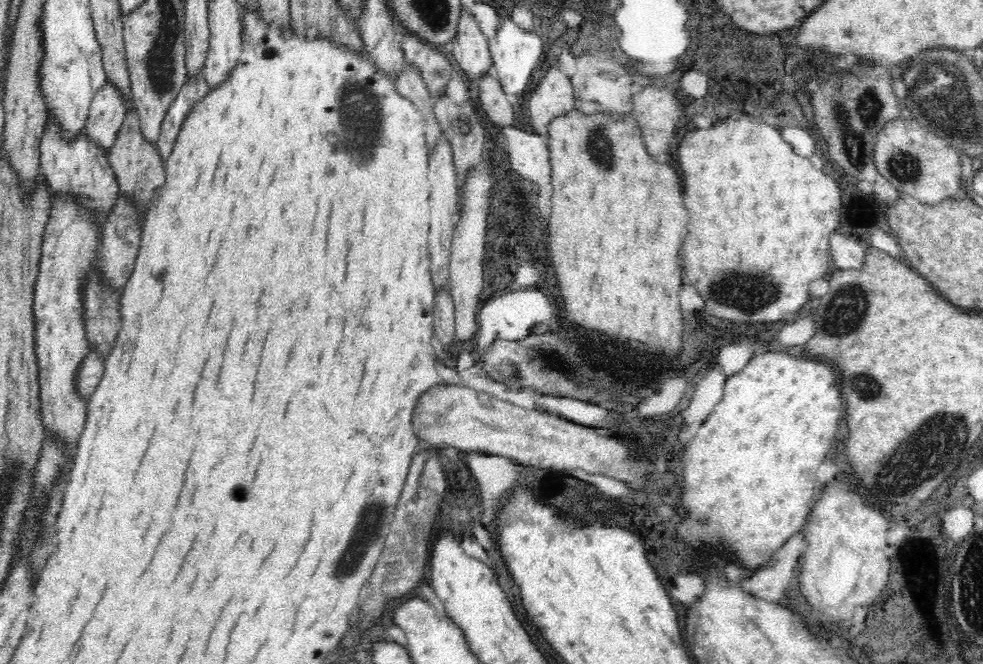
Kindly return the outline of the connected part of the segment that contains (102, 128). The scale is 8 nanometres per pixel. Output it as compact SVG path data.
M106 82L94 96L89 108L85 134L98 147L110 152L126 116L125 98L111 82Z

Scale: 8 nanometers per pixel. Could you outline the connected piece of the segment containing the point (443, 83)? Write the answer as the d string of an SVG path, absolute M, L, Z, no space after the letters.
M402 34L401 49L405 54L405 61L411 66L416 66L420 71L420 77L424 79L430 94L434 98L440 94L446 94L448 82L452 78L454 63L440 53L438 47L432 47L428 43L422 43L414 35Z

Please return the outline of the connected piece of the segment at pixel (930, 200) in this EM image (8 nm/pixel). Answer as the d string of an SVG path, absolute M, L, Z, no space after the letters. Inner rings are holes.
M898 116L876 136L874 164L900 193L909 194L922 204L936 204L955 198L962 189L961 156L951 142L925 122L919 124L914 118L905 120Z

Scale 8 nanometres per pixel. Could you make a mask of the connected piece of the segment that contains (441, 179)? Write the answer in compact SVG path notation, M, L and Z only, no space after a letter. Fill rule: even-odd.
M446 138L429 152L429 169L427 170L428 180L431 186L429 203L430 211L430 228L428 237L428 250L430 255L430 272L432 282L434 282L435 292L440 292L449 286L449 270L451 261L451 244L453 241L453 230L457 214L457 201L459 192L456 178L456 169L454 166L454 157L450 143Z

